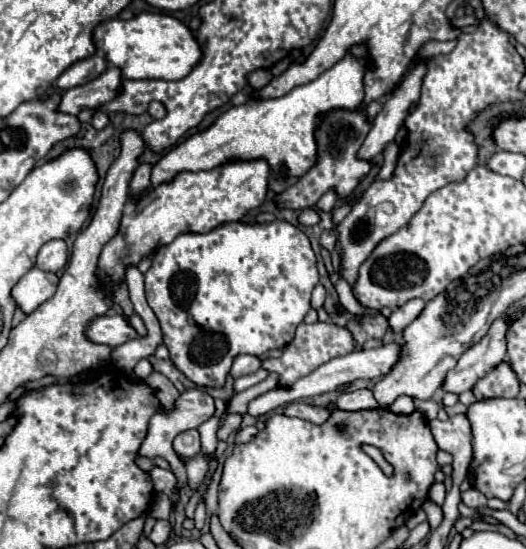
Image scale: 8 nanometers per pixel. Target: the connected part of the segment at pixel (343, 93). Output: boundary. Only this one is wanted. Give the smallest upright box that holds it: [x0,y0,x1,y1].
[151,55,365,187]

